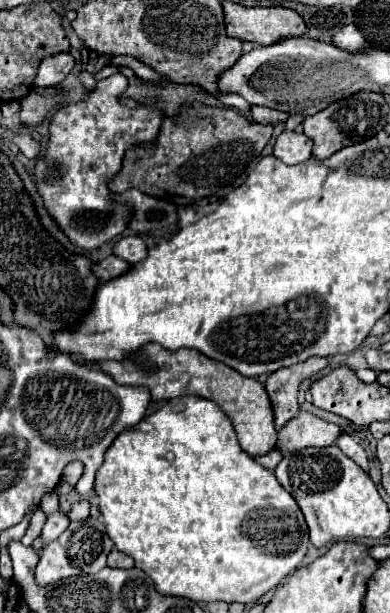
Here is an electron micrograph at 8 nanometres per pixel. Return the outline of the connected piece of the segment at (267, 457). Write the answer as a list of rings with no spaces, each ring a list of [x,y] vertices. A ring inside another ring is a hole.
[[[276,448],[270,450],[270,452],[264,454],[264,456],[256,456],[256,462],[262,464],[262,466],[266,466],[268,470],[274,470],[280,460],[282,460],[282,454],[280,454],[280,450],[276,450]]]

